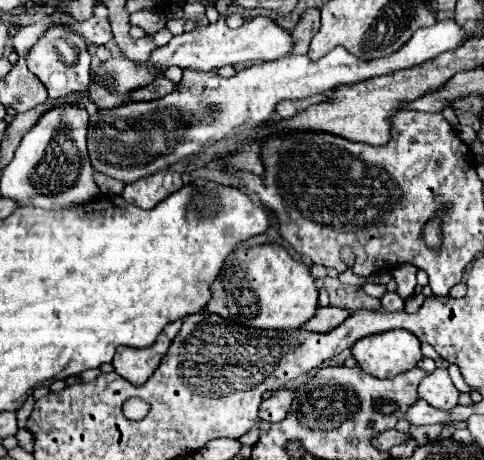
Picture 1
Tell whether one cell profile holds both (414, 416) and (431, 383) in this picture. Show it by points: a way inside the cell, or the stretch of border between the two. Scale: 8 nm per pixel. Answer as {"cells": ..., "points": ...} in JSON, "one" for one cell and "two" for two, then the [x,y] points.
{"cells":"two","points":[[419,399],[426,400],[428,404],[431,404],[433,407],[439,408],[440,410],[451,410]]}

